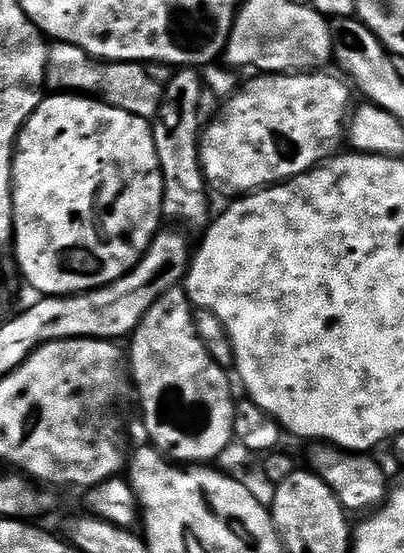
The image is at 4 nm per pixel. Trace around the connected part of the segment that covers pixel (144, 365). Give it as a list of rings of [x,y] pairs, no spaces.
[[[184,287],[167,290],[151,310],[143,314],[139,326],[131,333],[127,348],[127,368],[133,371],[137,383],[137,396],[141,399],[141,416],[145,419],[148,443],[156,448],[166,460],[182,466],[205,466],[216,456],[228,450],[233,439],[233,410],[235,399],[229,389],[230,373],[211,358],[207,346],[197,337],[195,309]]]

